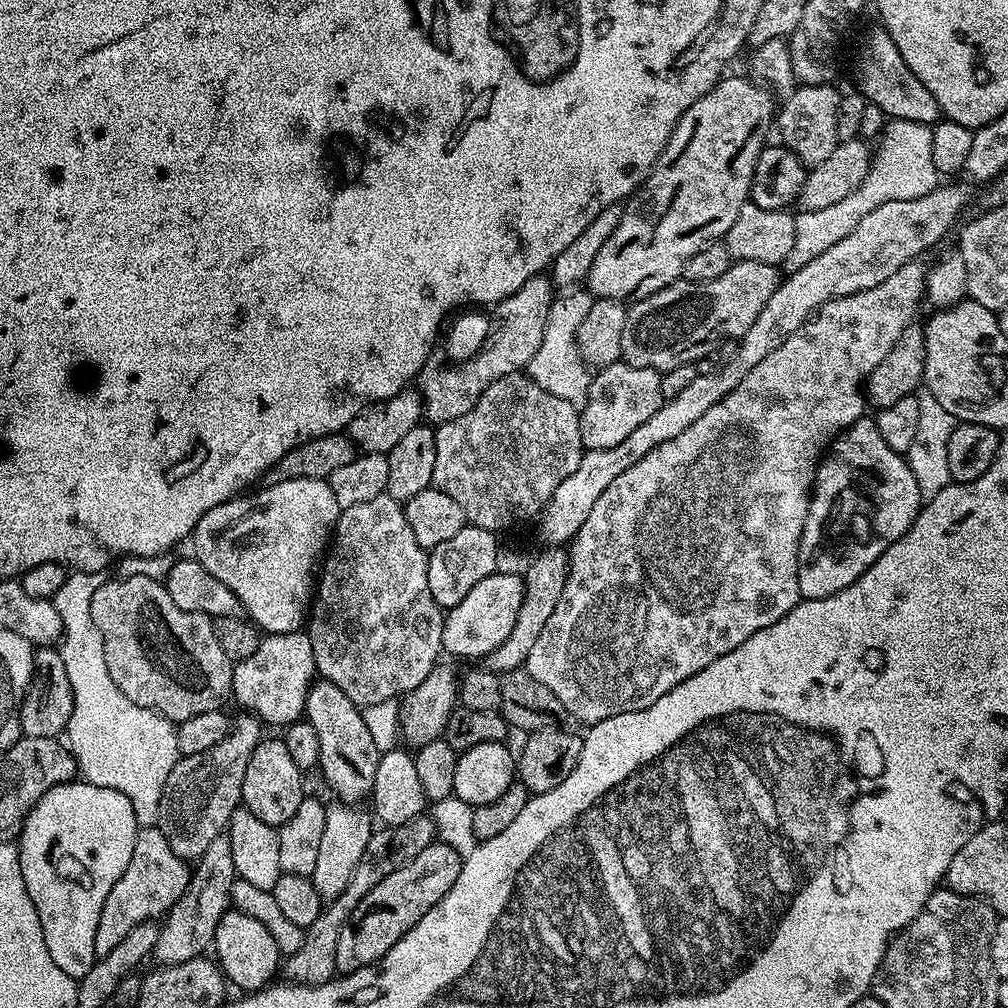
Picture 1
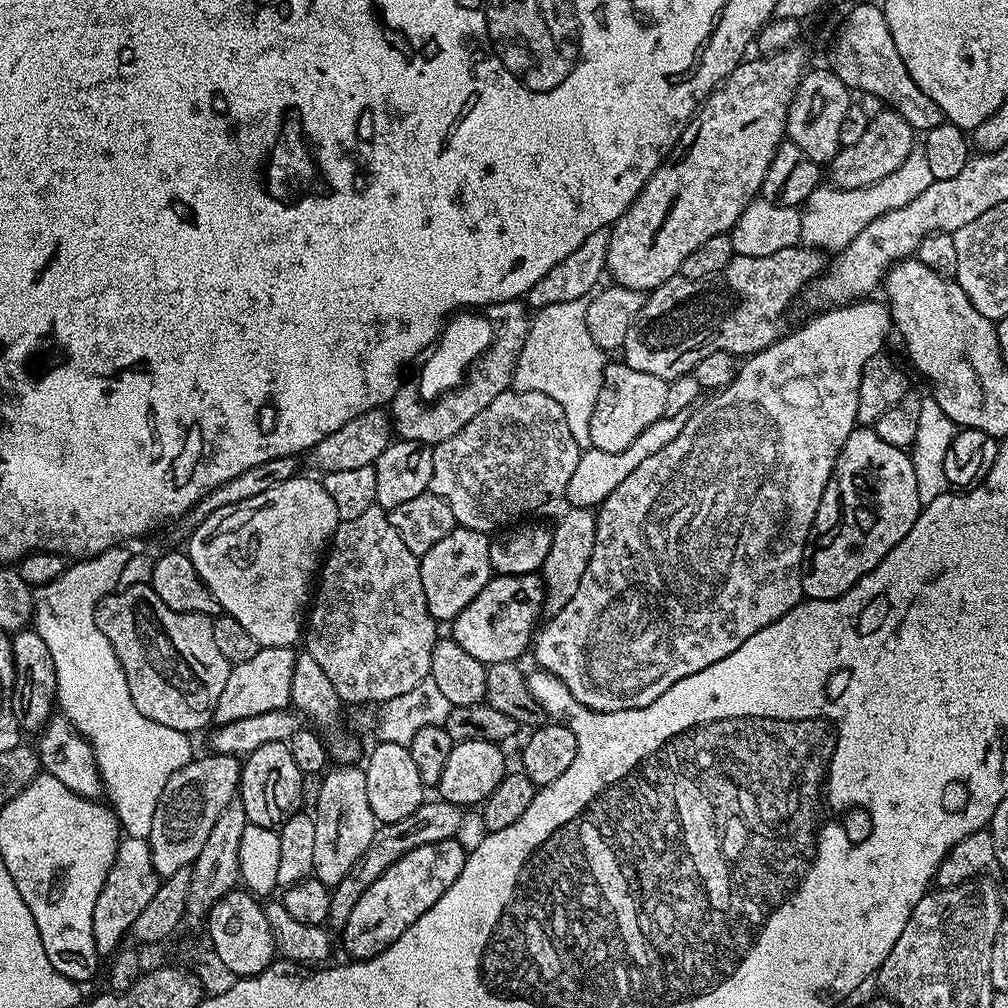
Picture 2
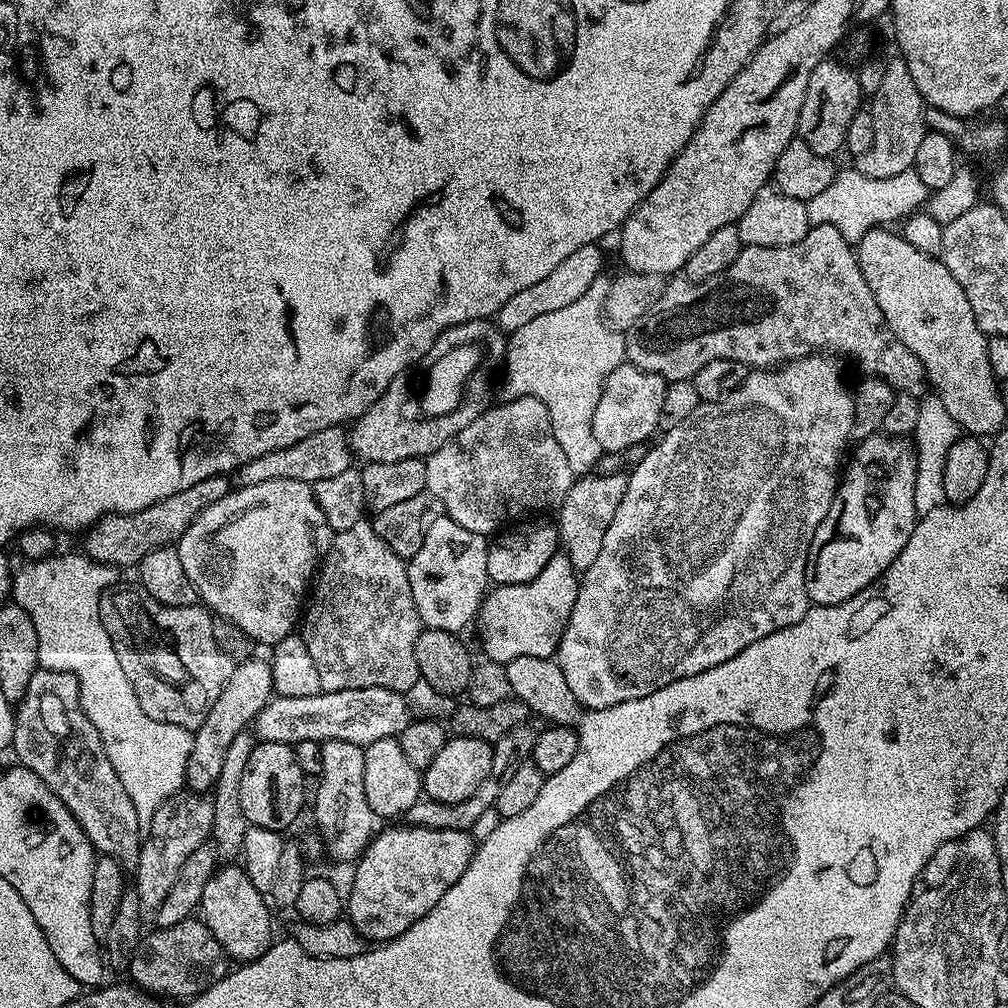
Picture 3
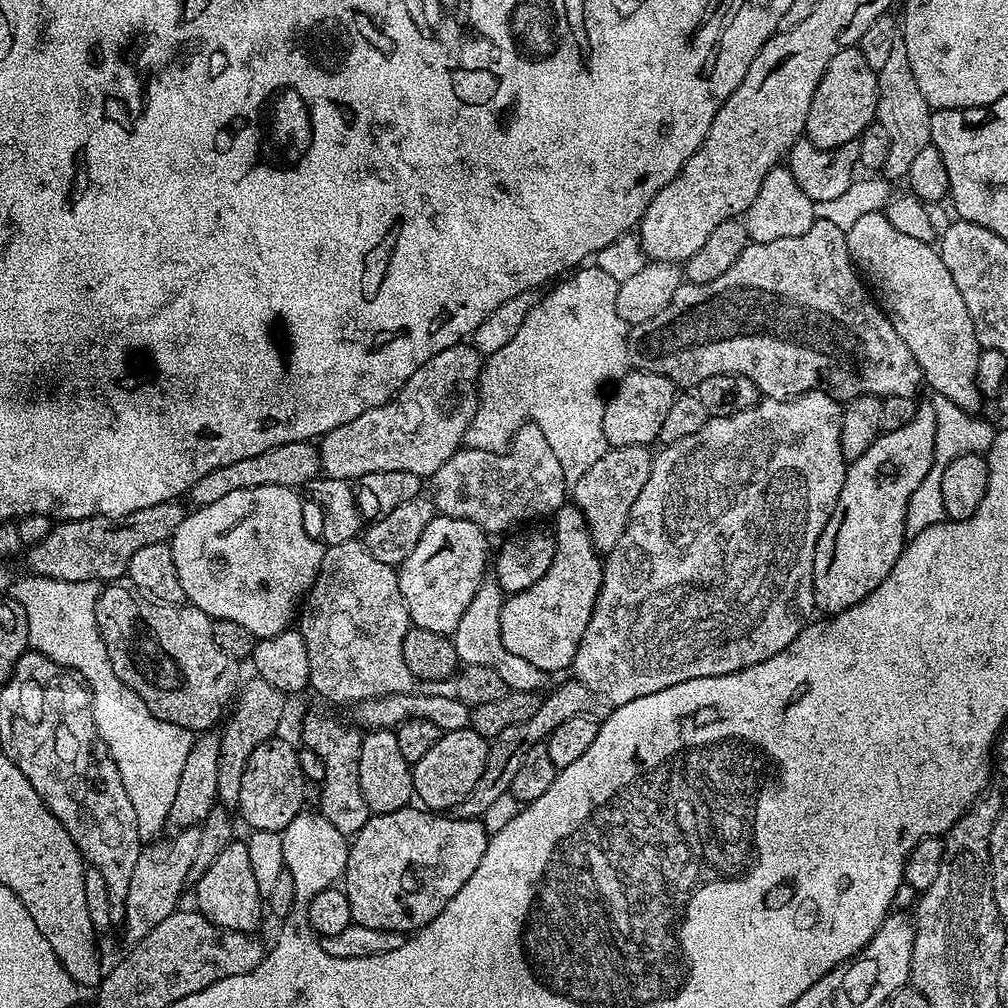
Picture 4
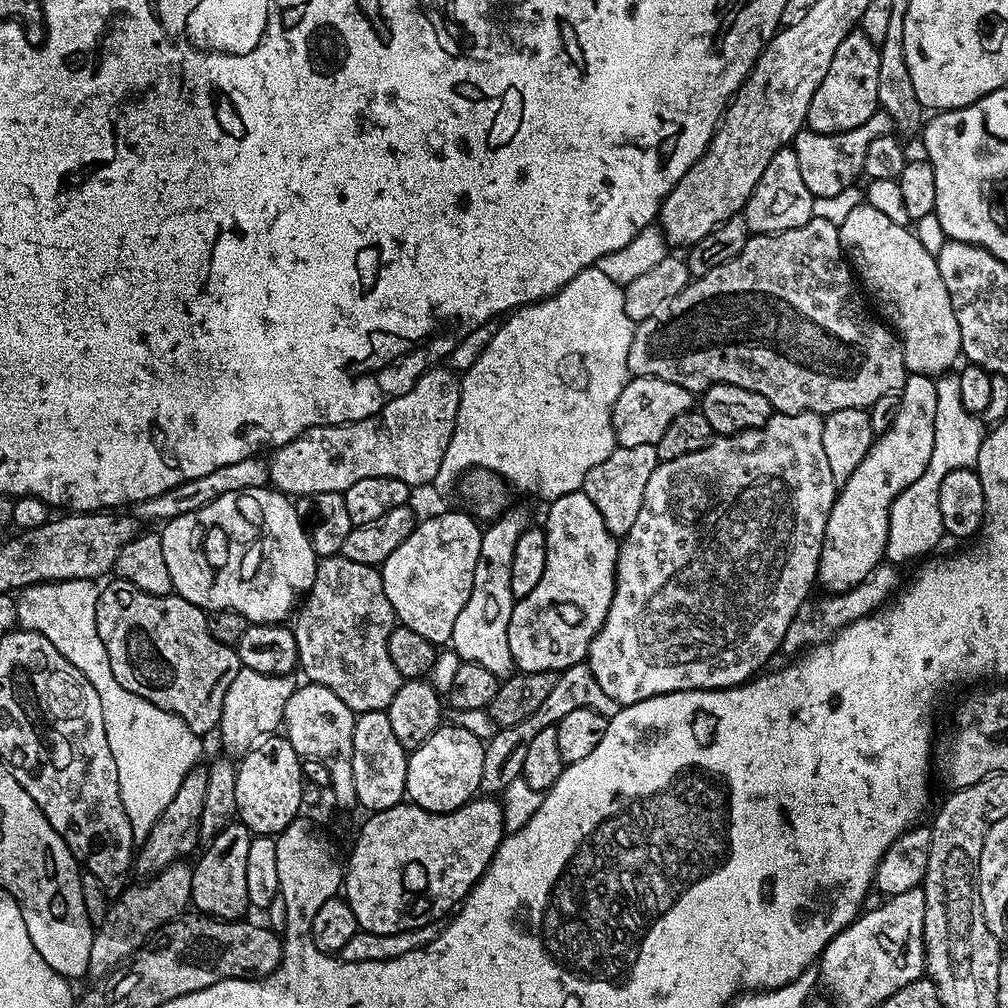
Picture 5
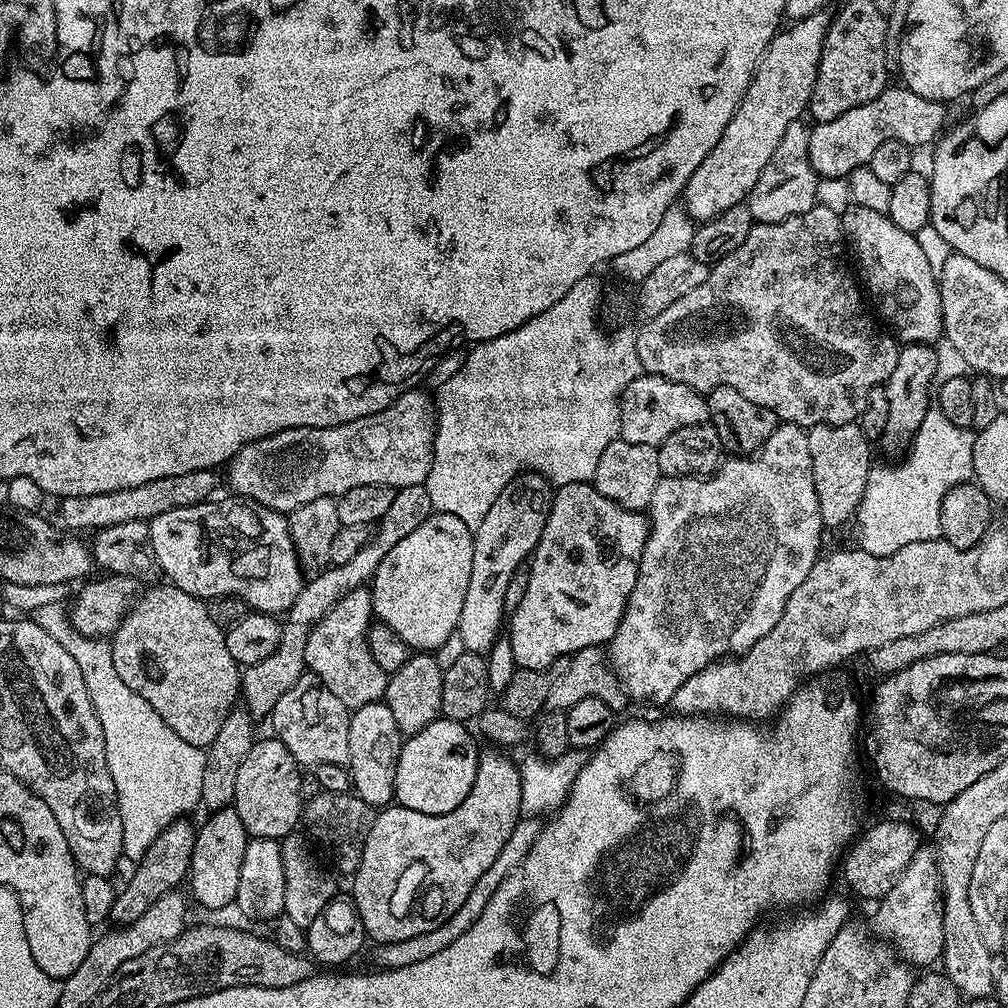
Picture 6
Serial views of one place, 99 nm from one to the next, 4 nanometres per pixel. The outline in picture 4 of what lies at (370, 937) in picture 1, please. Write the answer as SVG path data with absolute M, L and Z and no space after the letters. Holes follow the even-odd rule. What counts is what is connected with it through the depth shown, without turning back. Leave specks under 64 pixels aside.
M409 806L381 816L369 815L362 830L355 833L351 841L348 865L342 877L342 887L350 898L352 922L370 926L370 930L419 932L448 905L462 886L466 886L470 874L478 870L478 862L482 862L482 854L486 854L489 835L480 820L458 820L420 806Z

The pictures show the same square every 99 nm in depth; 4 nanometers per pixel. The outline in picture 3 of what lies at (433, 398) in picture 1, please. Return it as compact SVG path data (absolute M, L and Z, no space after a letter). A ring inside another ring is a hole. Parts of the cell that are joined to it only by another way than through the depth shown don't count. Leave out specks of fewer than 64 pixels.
M477 370L469 378L464 388L464 396L452 413L442 417L428 417L424 416L420 409L417 389L412 389L408 379L407 375L394 378L386 394L382 394L382 398L378 398L378 402L374 402L374 406L370 406L370 410L366 410L366 414L362 414L360 419L351 425L350 447L359 459L361 456L361 461L373 464L402 462L402 458L427 458L434 454L434 450L446 446L446 442L453 440L459 432L466 430L466 426L470 426L474 418L481 416L494 400L491 382L483 376L483 371Z

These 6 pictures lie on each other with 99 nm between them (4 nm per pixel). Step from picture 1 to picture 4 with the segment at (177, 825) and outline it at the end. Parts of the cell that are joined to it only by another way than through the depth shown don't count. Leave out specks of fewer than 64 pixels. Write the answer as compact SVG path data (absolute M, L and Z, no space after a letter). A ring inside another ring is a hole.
M199 827L182 828L172 835L176 836L169 840L157 838L140 849L124 907L122 931L128 942L146 938L162 918L170 918L170 914L177 911L179 904L176 903L184 892L184 884L189 883L190 866L194 866L194 857L198 855Z

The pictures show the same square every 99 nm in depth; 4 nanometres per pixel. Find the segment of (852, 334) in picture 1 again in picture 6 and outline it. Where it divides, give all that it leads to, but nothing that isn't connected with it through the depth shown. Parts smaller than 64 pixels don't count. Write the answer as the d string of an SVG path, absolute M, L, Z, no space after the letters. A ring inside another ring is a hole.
M777 423L774 434L766 438L766 442L755 454L736 454L725 459L715 472L701 478L699 476L666 476L660 479L654 490L654 498L646 509L646 515L650 521L648 541L644 547L644 553L640 559L640 573L636 579L634 590L628 599L628 605L624 611L622 622L614 634L614 638L606 645L606 655L612 665L613 672L620 680L620 685L628 693L633 701L649 700L652 704L667 705L672 695L691 676L696 676L708 664L715 664L717 660L725 659L732 654L743 654L754 646L770 630L774 630L774 622L782 616L782 610L786 610L786 602L798 586L810 574L814 562L821 555L820 535L826 532L822 522L822 514L818 510L818 490L814 488L814 466L810 460L810 442L805 429L798 424Z

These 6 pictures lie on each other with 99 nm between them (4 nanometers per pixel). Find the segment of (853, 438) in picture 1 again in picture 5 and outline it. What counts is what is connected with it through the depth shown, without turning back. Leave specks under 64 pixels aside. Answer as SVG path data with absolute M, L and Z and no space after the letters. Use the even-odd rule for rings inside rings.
M909 375L908 381L899 393L900 405L898 414L890 426L890 430L879 433L873 439L870 450L862 462L858 462L858 470L850 474L839 485L834 506L828 511L824 545L820 555L820 565L816 571L819 583L828 587L829 593L845 592L858 586L885 559L884 551L888 541L890 526L890 506L930 466L930 454L934 454L934 414L938 414L938 390L936 380L931 376Z

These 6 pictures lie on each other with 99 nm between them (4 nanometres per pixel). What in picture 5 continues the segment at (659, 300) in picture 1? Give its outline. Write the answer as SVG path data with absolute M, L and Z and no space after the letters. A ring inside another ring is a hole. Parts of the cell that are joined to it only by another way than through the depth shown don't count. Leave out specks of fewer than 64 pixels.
M813 216L810 222L806 222L806 226L794 226L794 230L782 230L778 234L761 236L752 234L749 235L746 246L742 246L742 254L734 254L730 262L722 262L722 266L710 270L710 274L695 277L679 294L670 298L670 302L662 302L662 306L658 306L658 310L654 310L650 318L636 325L636 333L630 342L628 371L632 376L653 376L662 378L662 382L674 382L674 386L682 386L693 394L703 394L715 384L742 386L742 390L754 390L754 394L762 394L762 398L766 398L776 412L827 414L834 410L868 410L874 402L878 402L878 398L897 395L908 381L910 373L904 365L904 345L900 343L899 336L887 323L881 322L875 315L872 317L864 309L859 295L861 293L858 291L853 269L840 245L840 229L837 225Z

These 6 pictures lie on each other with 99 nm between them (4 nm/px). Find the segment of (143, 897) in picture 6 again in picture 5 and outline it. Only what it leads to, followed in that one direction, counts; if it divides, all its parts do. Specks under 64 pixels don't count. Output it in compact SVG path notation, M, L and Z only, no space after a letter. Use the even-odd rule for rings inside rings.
M197 766L190 770L190 774L182 780L182 786L178 788L178 794L170 801L170 806L162 810L162 818L154 822L154 830L139 845L134 856L134 872L140 878L156 876L170 865L183 861L192 851L197 851L196 843L202 840L200 835L200 823L202 822L202 805L206 798L207 767Z

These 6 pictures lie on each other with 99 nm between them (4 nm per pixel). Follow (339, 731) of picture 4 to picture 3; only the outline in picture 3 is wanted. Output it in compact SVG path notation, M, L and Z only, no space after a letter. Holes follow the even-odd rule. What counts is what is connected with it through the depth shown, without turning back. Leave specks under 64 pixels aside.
M325 740L320 745L322 750L322 770L320 771L320 785L318 786L318 798L316 799L316 807L314 809L314 815L316 815L316 824L318 829L318 835L322 841L323 851L328 852L328 856L332 860L349 860L349 862L355 861L364 853L364 849L367 848L369 840L374 835L374 827L372 823L377 823L377 816L370 810L370 802L366 802L366 786L364 785L364 748L354 742L338 742L337 740Z

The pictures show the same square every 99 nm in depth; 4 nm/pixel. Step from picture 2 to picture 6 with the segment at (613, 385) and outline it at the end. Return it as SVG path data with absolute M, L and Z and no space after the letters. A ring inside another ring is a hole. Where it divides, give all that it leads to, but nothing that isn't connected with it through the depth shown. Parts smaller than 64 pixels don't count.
M642 374L626 390L620 399L620 434L619 439L634 442L638 446L656 448L674 430L686 426L698 426L708 420L708 402L701 393L690 386L670 382L661 376Z

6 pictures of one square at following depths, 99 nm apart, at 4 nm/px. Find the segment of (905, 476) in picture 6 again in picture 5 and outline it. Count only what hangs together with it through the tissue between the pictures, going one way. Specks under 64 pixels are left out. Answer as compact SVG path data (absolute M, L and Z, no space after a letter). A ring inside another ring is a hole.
M944 374L936 380L938 390L938 414L934 414L934 454L930 454L930 466L890 506L890 526L886 542L885 557L893 565L901 566L906 560L914 560L918 556L924 558L946 533L942 526L942 510L938 510L938 490L942 486L942 478L950 474L950 470L975 468L978 462L978 450L982 450L982 442L986 435L986 424L977 413L966 410L962 406L962 386L956 374Z

